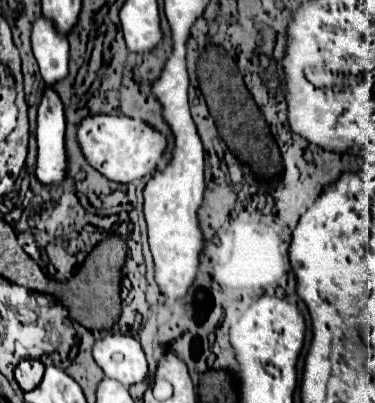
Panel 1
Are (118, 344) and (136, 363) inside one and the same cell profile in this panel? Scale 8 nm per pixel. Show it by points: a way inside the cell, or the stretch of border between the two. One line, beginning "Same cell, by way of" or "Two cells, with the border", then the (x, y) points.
Same cell, by way of (129, 353)

